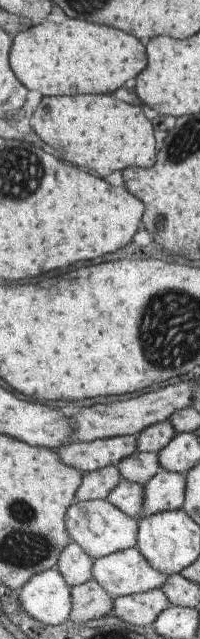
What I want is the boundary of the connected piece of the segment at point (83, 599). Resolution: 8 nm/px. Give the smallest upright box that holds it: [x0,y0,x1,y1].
[69,578,114,623]

